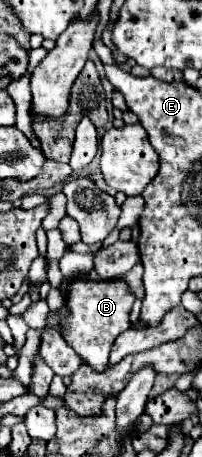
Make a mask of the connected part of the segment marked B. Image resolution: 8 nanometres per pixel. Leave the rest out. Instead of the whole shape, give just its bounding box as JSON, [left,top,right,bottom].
[63,274,135,372]

